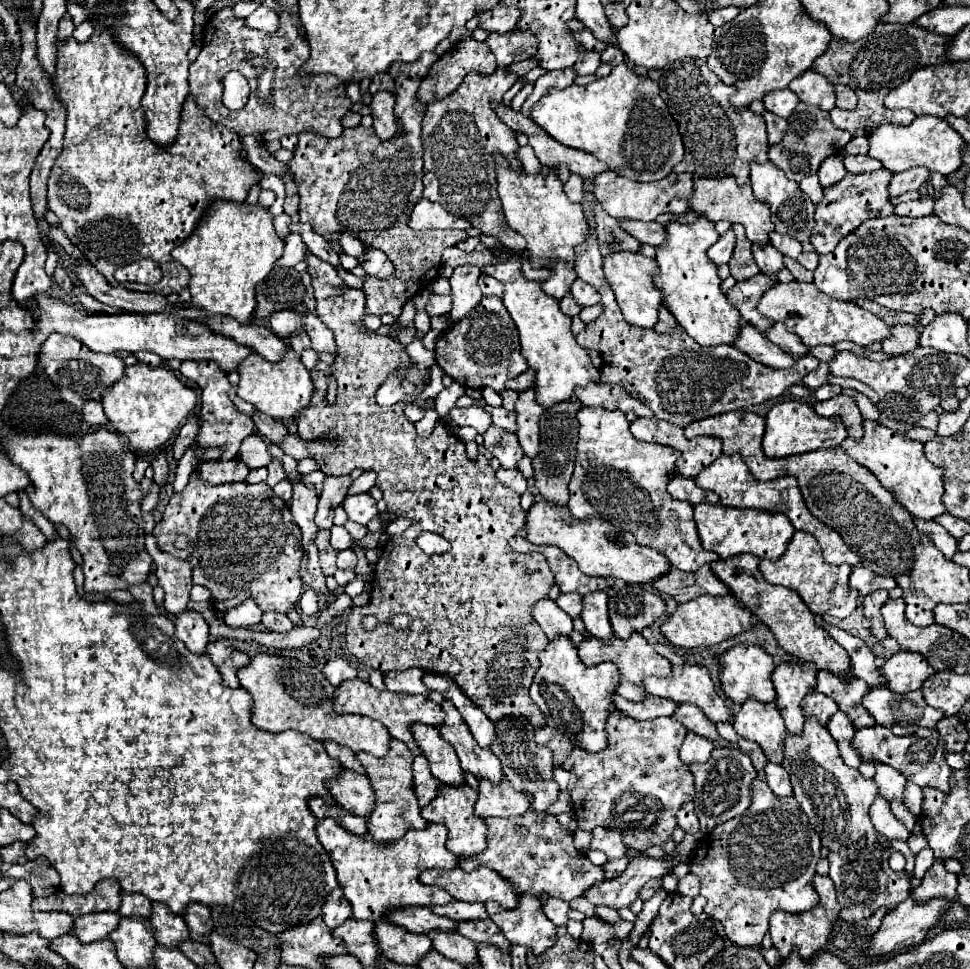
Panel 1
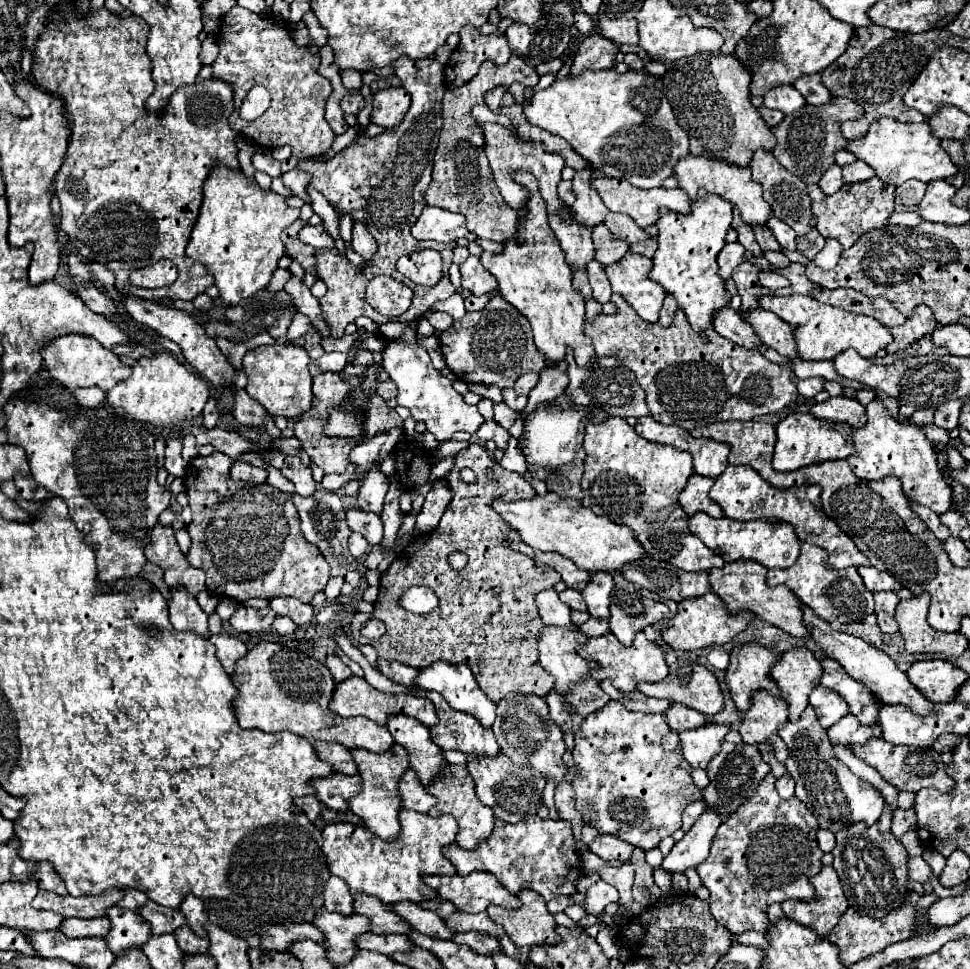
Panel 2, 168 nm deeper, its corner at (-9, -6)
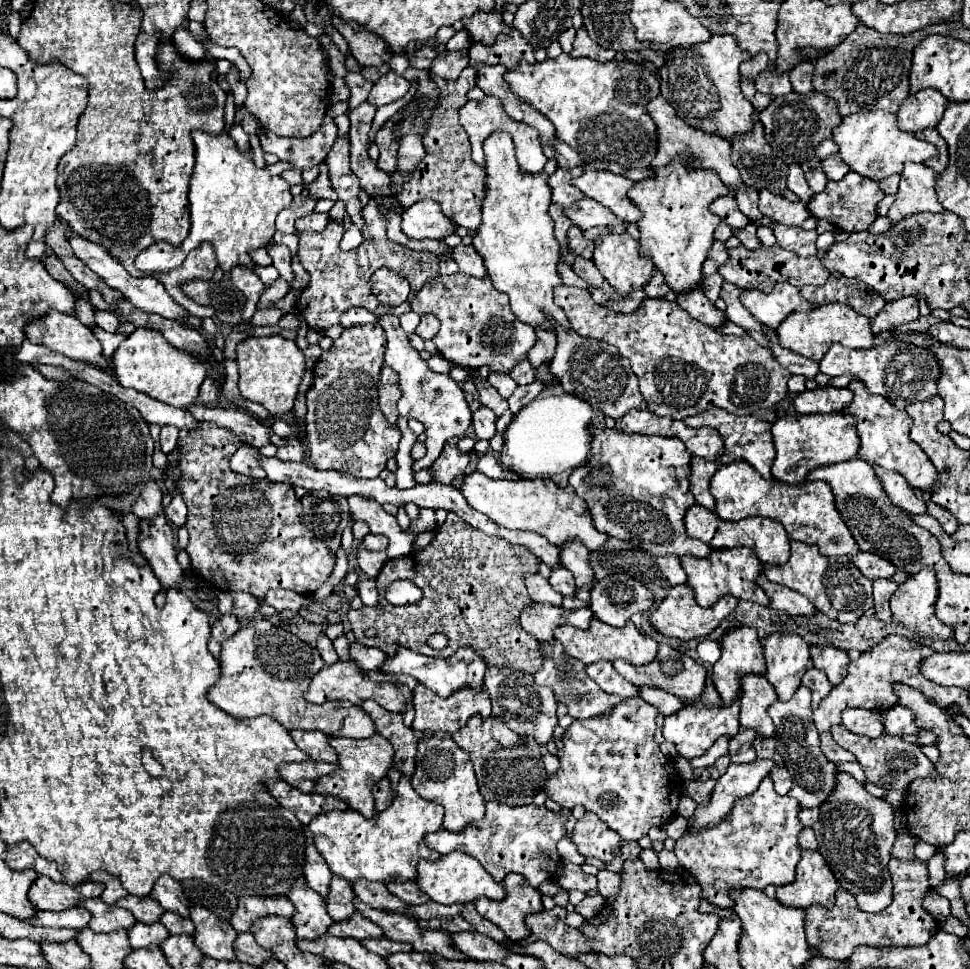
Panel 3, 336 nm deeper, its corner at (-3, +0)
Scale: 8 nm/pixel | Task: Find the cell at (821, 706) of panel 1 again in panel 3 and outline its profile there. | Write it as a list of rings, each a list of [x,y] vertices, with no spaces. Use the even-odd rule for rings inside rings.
[[[810,668],[810,670],[804,674],[802,684],[804,684],[806,688],[810,688],[810,692],[812,692],[812,710],[816,710],[818,704],[822,702],[822,698],[832,690],[832,684],[828,682],[826,674],[824,674],[822,670],[818,670],[818,668]]]

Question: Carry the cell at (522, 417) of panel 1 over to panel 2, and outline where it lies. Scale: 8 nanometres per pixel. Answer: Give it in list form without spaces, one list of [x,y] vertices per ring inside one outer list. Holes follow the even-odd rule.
[[[546,364],[546,368],[540,372],[540,380],[536,388],[528,396],[528,410],[532,410],[542,402],[550,402],[558,398],[566,390],[566,386],[568,386],[568,372],[560,366]]]

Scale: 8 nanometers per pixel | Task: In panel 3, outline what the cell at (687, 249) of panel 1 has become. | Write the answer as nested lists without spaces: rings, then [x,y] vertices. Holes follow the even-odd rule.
[[[670,164],[670,168],[658,168],[652,172],[656,174],[654,178],[636,182],[628,196],[630,200],[642,210],[642,218],[638,220],[638,228],[640,228],[640,254],[648,260],[654,262],[654,266],[664,274],[666,284],[676,292],[676,294],[684,294],[684,292],[692,292],[694,288],[700,286],[702,276],[702,264],[710,254],[712,242],[714,242],[714,230],[720,224],[718,216],[714,216],[710,212],[710,204],[720,198],[726,196],[730,190],[722,184],[722,180],[718,180],[718,176],[714,176],[714,172],[706,172],[706,170],[696,170],[690,172],[686,168],[682,168],[682,164]]]

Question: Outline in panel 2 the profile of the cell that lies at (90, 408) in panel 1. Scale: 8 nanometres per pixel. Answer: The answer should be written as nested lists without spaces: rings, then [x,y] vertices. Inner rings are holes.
[[[80,388],[80,390],[74,390],[72,394],[84,408],[98,408],[106,396],[102,390],[96,390],[96,388]]]

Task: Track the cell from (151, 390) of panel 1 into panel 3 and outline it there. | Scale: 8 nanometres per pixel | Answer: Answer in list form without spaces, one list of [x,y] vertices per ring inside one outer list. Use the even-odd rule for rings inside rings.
[[[136,328],[126,342],[112,356],[114,374],[120,386],[134,388],[150,398],[156,398],[174,408],[188,408],[198,398],[198,388],[206,378],[206,364],[198,356],[188,356],[188,352],[170,346],[160,332],[148,328]]]

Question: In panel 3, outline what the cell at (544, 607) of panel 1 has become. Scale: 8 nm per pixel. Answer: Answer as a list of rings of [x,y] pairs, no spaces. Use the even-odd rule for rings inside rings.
[[[540,574],[526,576],[526,588],[528,588],[530,598],[538,604],[552,604],[552,606],[562,604],[562,596],[558,596],[558,592],[552,590],[550,582],[546,578],[542,578]]]

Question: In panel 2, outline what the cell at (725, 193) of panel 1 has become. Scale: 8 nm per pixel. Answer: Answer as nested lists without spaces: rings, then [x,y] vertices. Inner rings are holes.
[[[688,154],[688,156],[680,158],[680,162],[676,162],[674,174],[678,178],[678,188],[684,190],[690,200],[696,200],[696,192],[700,188],[706,188],[706,192],[714,192],[714,194],[730,200],[740,210],[742,220],[748,224],[766,224],[768,216],[772,214],[770,204],[762,198],[762,186],[752,180],[748,168],[730,166],[728,162],[716,162],[714,158],[708,158],[708,156]]]

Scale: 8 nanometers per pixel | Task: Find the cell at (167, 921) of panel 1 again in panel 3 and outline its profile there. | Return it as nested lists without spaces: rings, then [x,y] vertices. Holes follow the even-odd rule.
[[[126,896],[122,900],[116,902],[116,906],[120,908],[126,908],[130,910],[138,922],[144,922],[144,924],[154,924],[160,920],[160,916],[166,912],[154,898],[150,896],[144,896],[144,898],[138,898],[138,896]]]

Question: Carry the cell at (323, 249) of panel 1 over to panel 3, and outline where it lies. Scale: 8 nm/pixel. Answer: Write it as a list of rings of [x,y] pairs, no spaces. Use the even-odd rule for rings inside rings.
[[[312,212],[312,214],[308,214],[296,222],[296,230],[298,232],[322,232],[326,228],[328,220],[330,220],[328,214]]]

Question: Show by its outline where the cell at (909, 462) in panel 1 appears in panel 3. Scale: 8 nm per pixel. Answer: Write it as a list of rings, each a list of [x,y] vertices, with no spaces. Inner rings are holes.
[[[860,380],[850,382],[848,388],[852,390],[854,398],[852,398],[850,406],[846,408],[846,412],[856,418],[856,430],[858,430],[858,436],[860,436],[860,450],[858,450],[856,458],[866,460],[868,464],[878,464],[878,466],[882,466],[886,470],[898,472],[916,490],[930,492],[936,486],[938,472],[930,464],[930,460],[922,452],[922,448],[910,438],[912,420],[908,418],[906,410],[896,410],[884,396],[872,394],[866,388],[866,384],[862,384]]]

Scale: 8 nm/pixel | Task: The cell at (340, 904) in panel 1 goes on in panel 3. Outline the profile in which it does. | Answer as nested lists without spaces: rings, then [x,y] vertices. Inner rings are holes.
[[[312,838],[310,840],[310,848],[306,848],[306,880],[308,886],[318,892],[320,896],[328,896],[328,888],[330,888],[330,880],[332,880],[332,872],[326,864],[326,860],[322,860],[322,856],[316,852]]]

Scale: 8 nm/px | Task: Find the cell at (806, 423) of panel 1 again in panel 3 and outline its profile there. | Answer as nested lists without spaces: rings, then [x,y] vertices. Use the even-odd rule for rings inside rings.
[[[846,412],[832,414],[786,414],[772,426],[776,458],[772,474],[786,484],[802,484],[806,474],[818,466],[856,458],[858,434],[854,432],[854,416]]]

